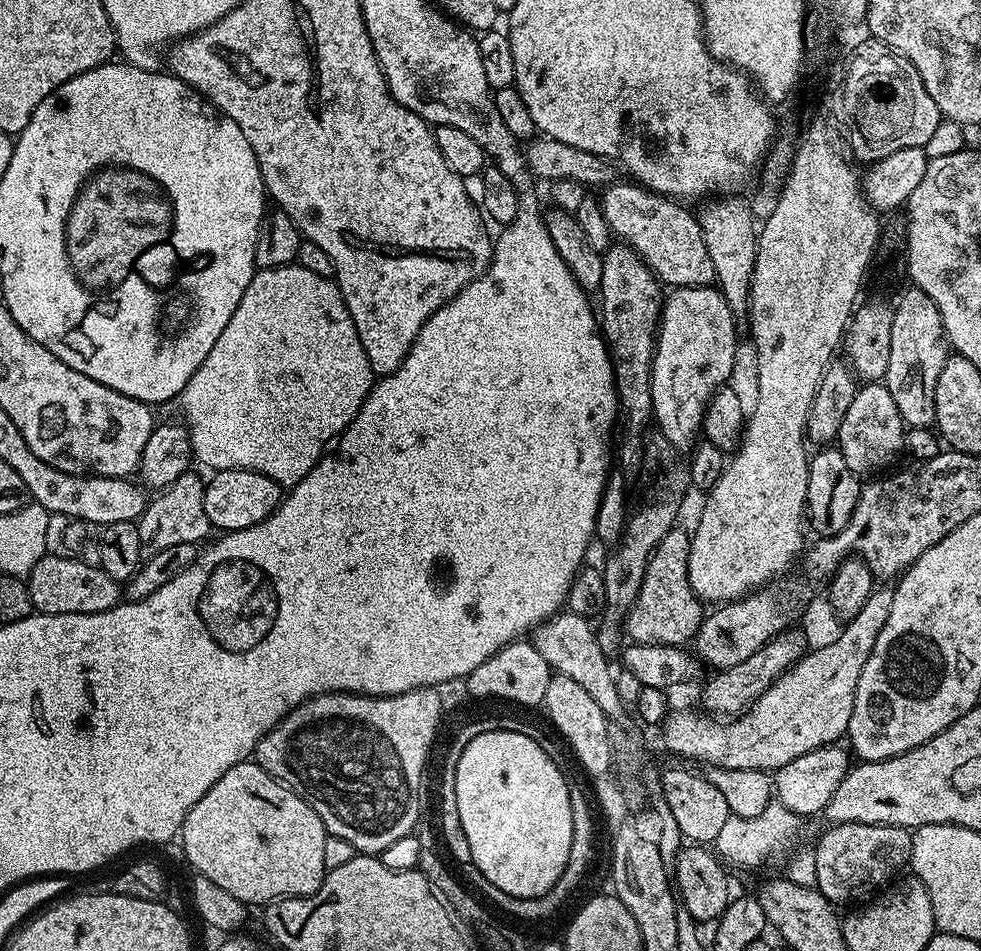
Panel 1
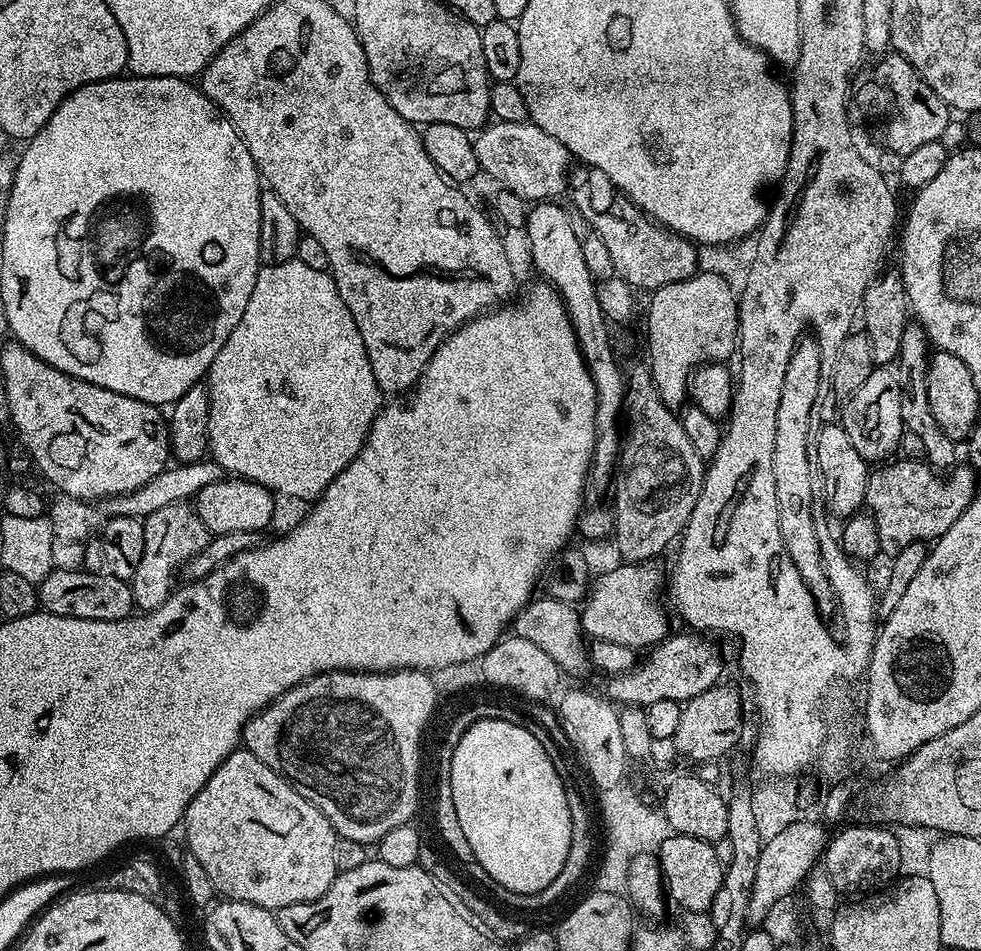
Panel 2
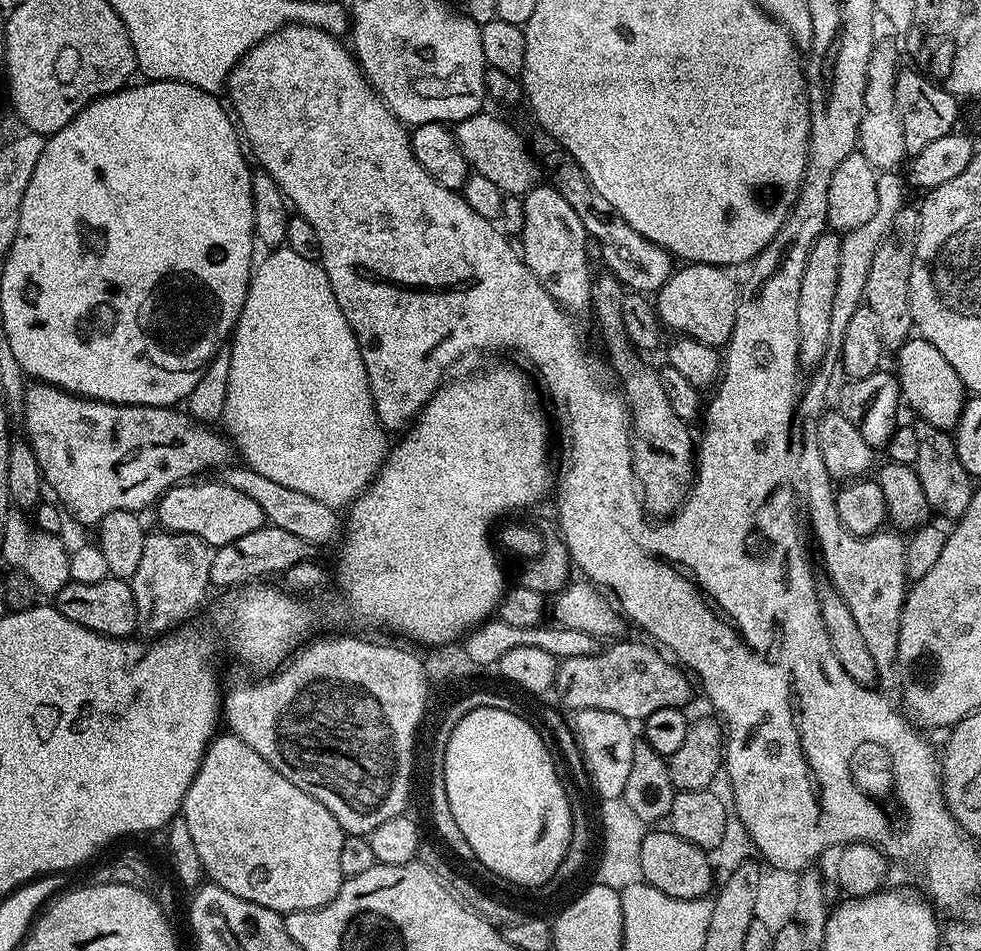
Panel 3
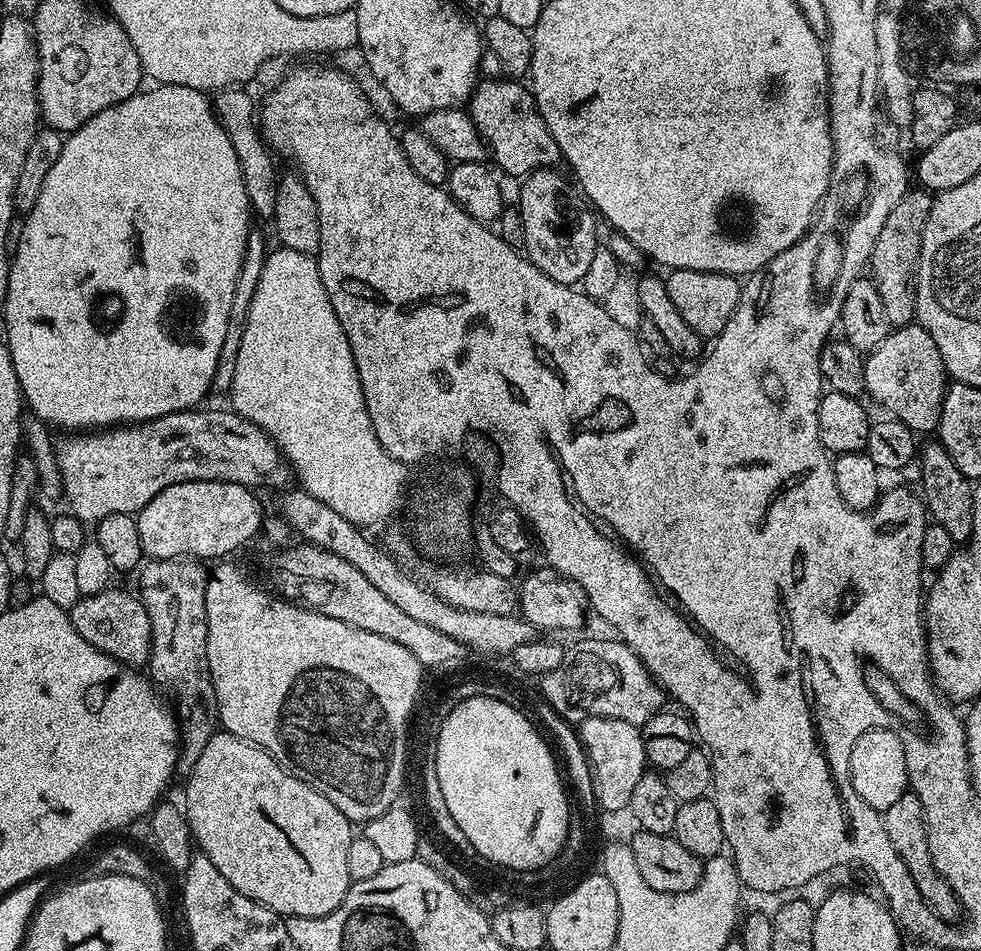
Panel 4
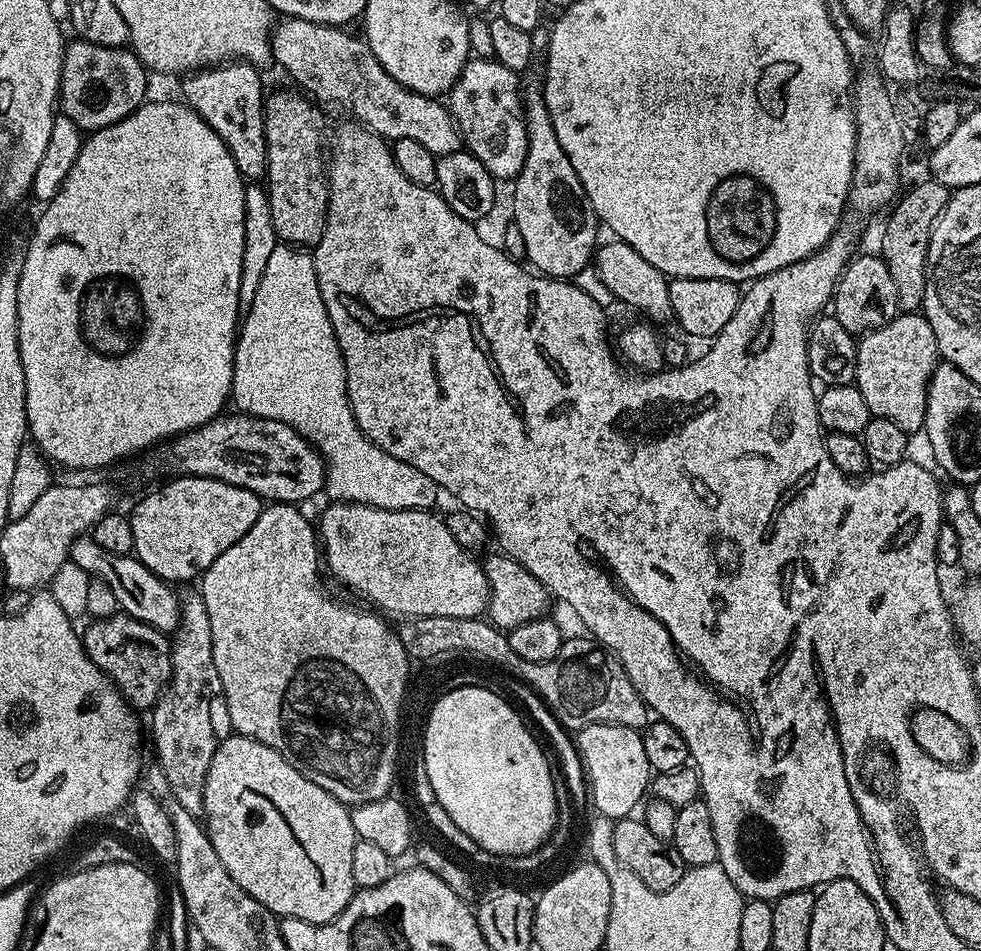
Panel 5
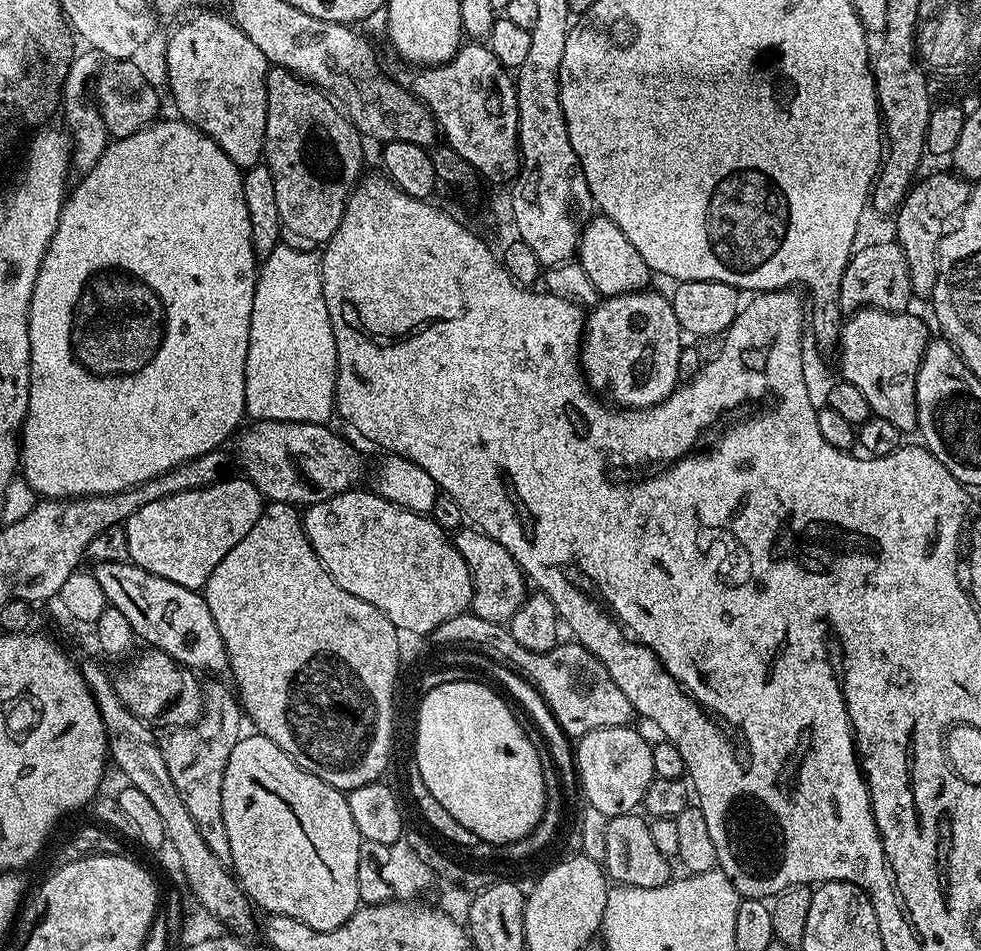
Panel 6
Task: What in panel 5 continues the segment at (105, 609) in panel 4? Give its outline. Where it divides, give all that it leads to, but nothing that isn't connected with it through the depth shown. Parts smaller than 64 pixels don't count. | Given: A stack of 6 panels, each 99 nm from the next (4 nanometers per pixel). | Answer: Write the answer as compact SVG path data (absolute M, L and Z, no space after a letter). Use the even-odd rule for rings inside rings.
M123 614L96 618L91 623L92 625L82 632L82 639L86 654L94 662L94 666L98 666L116 683L116 687L119 688L120 693L132 705L133 709L151 710L155 708L157 700L165 695L172 678L172 645L169 637L154 626L133 616Z

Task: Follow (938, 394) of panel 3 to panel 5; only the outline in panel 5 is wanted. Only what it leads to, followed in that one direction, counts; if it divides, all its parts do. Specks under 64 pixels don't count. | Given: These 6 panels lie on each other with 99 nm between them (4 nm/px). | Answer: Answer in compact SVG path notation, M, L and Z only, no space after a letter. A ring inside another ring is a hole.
M905 312L886 326L865 332L856 346L855 386L866 406L878 418L890 418L894 426L902 426L909 434L924 427L928 387L938 363L934 330L920 312Z

